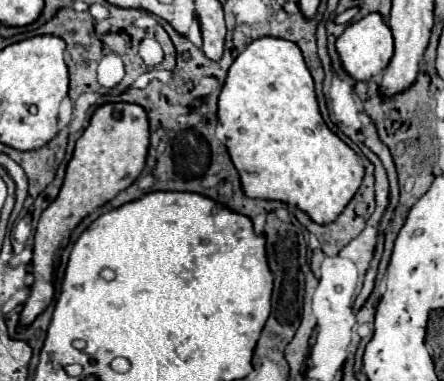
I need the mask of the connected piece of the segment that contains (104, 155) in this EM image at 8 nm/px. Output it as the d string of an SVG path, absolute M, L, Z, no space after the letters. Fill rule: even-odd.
M117 102L117 104L103 104L95 110L89 126L85 128L85 132L75 144L75 152L71 162L67 164L67 174L59 196L41 214L41 220L37 224L35 248L31 260L31 272L35 280L31 284L31 294L21 312L21 326L31 324L51 304L55 296L55 288L51 282L55 256L67 246L73 228L95 208L115 198L121 190L125 190L137 180L137 176L145 166L147 148L149 148L149 118L143 106ZM115 112L119 112L121 118L115 118L113 116Z

